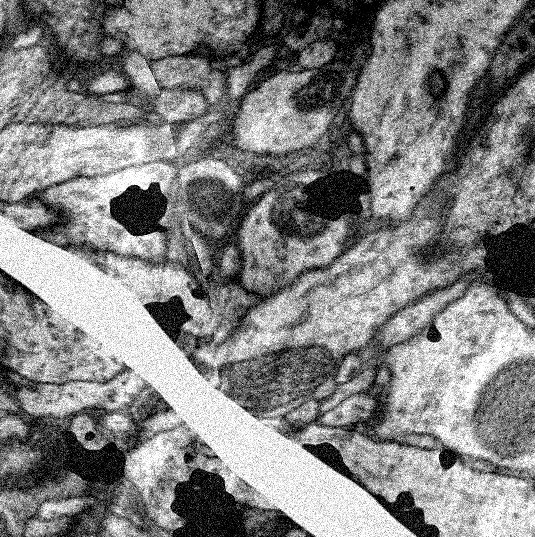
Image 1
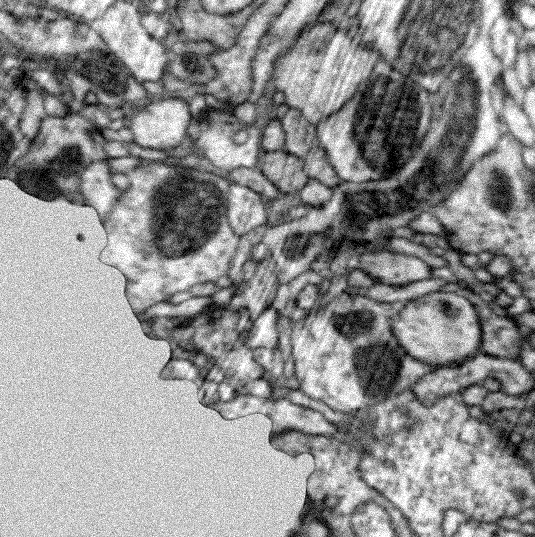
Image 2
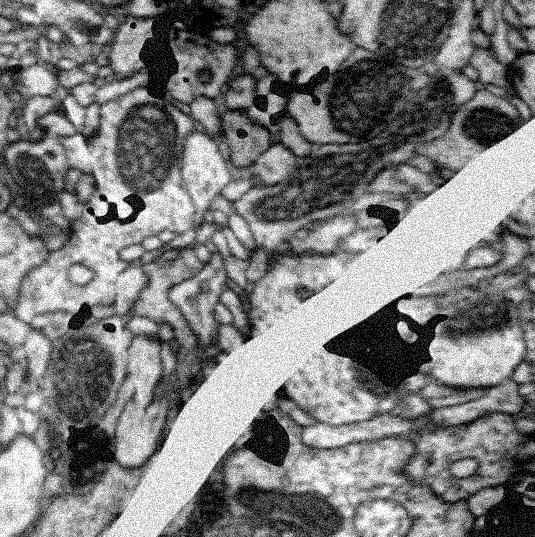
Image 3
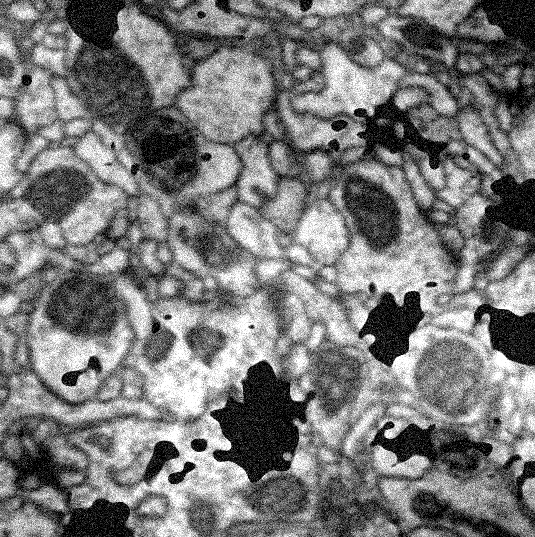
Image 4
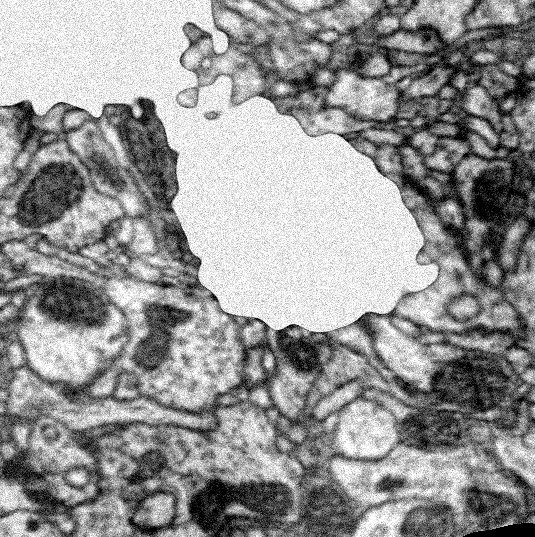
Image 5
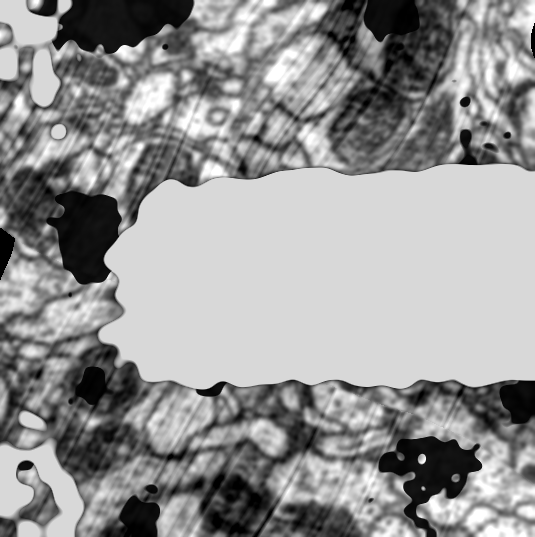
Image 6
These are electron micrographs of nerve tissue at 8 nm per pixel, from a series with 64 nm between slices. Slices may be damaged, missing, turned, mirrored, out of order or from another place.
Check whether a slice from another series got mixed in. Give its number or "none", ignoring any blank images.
1

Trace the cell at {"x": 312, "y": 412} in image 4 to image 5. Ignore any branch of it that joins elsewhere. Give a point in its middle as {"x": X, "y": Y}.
{"x": 297, "y": 349}

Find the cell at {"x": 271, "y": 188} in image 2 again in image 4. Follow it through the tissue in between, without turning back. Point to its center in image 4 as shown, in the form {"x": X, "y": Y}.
{"x": 317, "y": 166}

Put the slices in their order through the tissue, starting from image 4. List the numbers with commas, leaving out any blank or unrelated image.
4, 5, 3, 6, 2

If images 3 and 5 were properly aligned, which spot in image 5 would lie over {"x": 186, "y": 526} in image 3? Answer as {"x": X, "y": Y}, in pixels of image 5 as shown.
{"x": 338, "y": 489}

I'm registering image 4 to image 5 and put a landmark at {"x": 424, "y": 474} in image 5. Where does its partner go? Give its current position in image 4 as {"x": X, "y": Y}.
{"x": 451, "y": 500}

